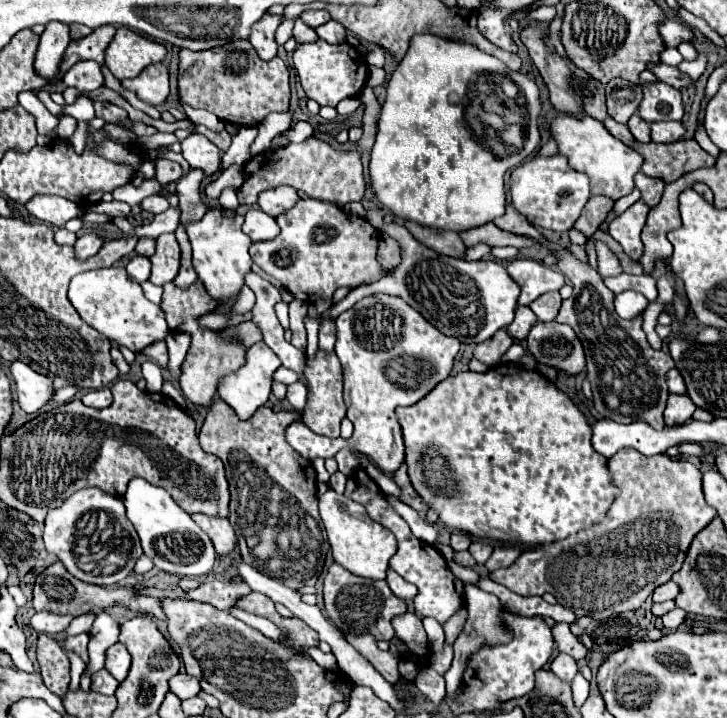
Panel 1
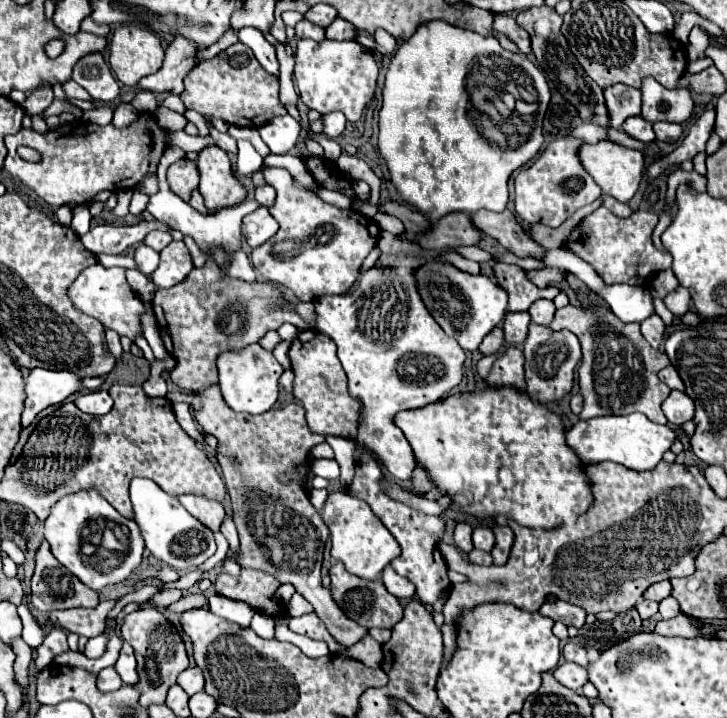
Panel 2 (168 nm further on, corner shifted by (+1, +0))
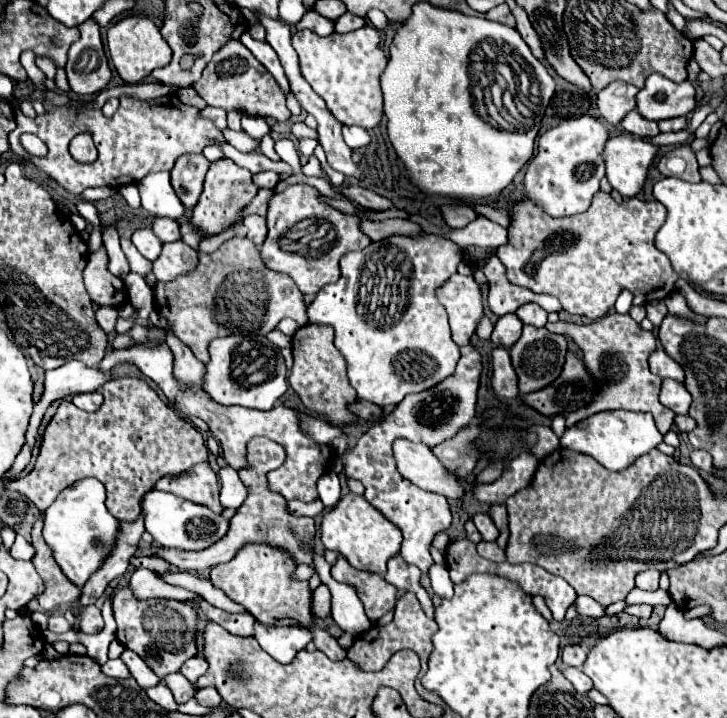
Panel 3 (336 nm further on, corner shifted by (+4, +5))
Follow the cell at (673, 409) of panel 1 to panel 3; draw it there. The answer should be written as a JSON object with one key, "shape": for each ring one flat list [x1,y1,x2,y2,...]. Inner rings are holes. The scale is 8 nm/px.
{"shape":[[663,379,659,401,665,407,669,407,673,413,685,415,689,411,689,405,691,405,691,395,683,383,679,383,675,379]]}

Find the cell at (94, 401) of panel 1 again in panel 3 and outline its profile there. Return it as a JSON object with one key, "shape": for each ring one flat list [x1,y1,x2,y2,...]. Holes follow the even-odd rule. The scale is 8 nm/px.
{"shape":[[79,393,71,401,75,407,79,407,83,411,97,411,103,403,103,395,101,393]]}

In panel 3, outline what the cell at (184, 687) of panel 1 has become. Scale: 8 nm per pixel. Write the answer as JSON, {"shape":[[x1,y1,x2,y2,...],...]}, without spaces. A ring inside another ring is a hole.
{"shape":[[193,657,193,659,187,659,185,663,183,663,183,667,181,667,181,673,191,681,191,683,195,683,205,671,207,671,207,661,205,661,205,657]]}

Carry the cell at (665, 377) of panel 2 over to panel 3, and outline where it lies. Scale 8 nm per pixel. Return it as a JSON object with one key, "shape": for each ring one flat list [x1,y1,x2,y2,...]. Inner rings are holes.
{"shape":[[655,349,655,353,651,353,649,367,651,367,651,373,659,375,661,379,669,377,675,381,683,381,683,367,667,353,663,353,663,349]]}

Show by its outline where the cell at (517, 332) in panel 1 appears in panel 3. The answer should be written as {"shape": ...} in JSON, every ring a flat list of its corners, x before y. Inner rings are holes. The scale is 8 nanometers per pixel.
{"shape":[[513,313,503,315,503,317,495,323,491,341,493,341,495,345,511,347,511,345,521,337,521,329,523,329,523,323,521,323]]}

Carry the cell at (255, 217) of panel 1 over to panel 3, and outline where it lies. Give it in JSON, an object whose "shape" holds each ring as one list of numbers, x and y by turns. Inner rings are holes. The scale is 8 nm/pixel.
{"shape":[[247,215,243,219,243,225,247,227,247,239,251,239,253,243,257,243,257,247,265,241,267,237,267,225,265,225,265,217,261,215]]}

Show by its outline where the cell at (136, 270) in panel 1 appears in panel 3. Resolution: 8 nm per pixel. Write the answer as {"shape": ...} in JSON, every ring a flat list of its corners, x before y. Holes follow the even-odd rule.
{"shape":[[137,229,131,237,133,245,139,249,139,253,143,257,147,257,149,261,155,261,161,253,163,243,157,239,157,235,153,233,153,229]]}

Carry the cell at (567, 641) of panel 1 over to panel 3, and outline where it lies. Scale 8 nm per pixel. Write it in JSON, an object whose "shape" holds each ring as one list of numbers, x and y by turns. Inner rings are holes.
{"shape":[[567,645,561,653,563,665,569,665,569,667,581,667,585,663,585,657,587,653,579,645]]}

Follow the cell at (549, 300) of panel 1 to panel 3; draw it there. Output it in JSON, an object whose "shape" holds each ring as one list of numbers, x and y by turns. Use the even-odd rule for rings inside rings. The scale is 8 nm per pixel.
{"shape":[[527,303,527,305,521,305,515,315,525,323,525,325,533,325,533,327,545,327,547,323,547,311,541,309,539,305,535,303]]}

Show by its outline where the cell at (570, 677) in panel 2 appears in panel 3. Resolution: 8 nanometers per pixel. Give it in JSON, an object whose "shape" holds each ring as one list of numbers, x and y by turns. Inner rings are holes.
{"shape":[[563,667,561,669,563,671,563,675,573,683,573,687,579,691,579,693,583,693,583,695,587,695,591,689,593,689,593,683,591,683,591,679,581,671,581,669,571,669,571,667]]}

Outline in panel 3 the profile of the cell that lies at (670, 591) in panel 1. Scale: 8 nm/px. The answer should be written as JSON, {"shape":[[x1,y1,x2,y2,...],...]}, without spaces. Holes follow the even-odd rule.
{"shape":[[647,569,637,575,637,587,643,591,655,591,659,589,659,571]]}

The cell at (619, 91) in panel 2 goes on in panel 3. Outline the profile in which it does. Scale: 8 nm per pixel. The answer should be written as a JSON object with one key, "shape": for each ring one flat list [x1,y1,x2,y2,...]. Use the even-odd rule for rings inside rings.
{"shape":[[615,81,609,87,605,87,603,91,599,91,597,107,603,119,609,125,617,125,629,111,635,109,637,91,639,91,637,87,623,83,623,81]]}

